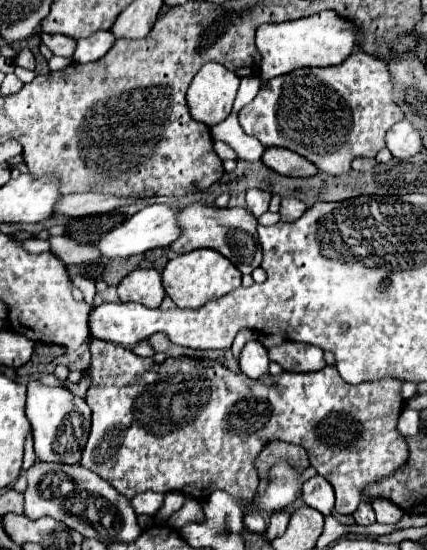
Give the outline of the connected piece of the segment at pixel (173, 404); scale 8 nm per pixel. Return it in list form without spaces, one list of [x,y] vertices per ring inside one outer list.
[[[92,339],[90,341],[90,353],[92,353],[92,361],[88,367],[88,373],[92,377],[92,385],[86,393],[86,403],[92,409],[92,431],[90,431],[90,439],[84,447],[80,465],[94,471],[98,477],[102,477],[104,481],[108,481],[116,491],[120,491],[120,495],[124,495],[126,499],[132,499],[136,493],[144,493],[144,491],[156,491],[156,493],[170,493],[170,491],[178,491],[184,493],[186,497],[194,497],[198,501],[206,501],[206,495],[210,495],[210,491],[216,489],[224,489],[230,491],[232,495],[242,495],[242,499],[250,499],[250,495],[254,495],[256,487],[258,487],[258,473],[254,469],[254,455],[258,455],[258,451],[272,439],[280,439],[286,443],[296,443],[302,445],[308,451],[308,459],[310,465],[318,471],[318,475],[322,475],[326,481],[330,481],[334,493],[336,493],[336,511],[342,515],[350,515],[356,511],[356,507],[360,503],[370,503],[372,509],[376,511],[376,519],[378,523],[398,523],[404,515],[404,511],[394,505],[388,499],[382,497],[368,497],[364,495],[364,487],[372,485],[384,477],[390,477],[392,473],[396,473],[406,461],[408,461],[408,443],[406,437],[398,431],[398,417],[404,409],[404,397],[402,397],[402,379],[398,377],[382,377],[378,381],[366,381],[366,383],[358,383],[358,385],[350,385],[346,383],[340,373],[336,371],[336,367],[324,367],[316,373],[288,373],[284,371],[278,377],[266,377],[266,379],[246,379],[246,375],[234,375],[232,371],[228,371],[226,367],[222,367],[220,363],[206,363],[202,359],[166,359],[164,363],[156,365],[152,363],[152,359],[142,359],[136,357],[130,349],[114,345],[114,343],[106,343],[106,341],[98,341]]]

